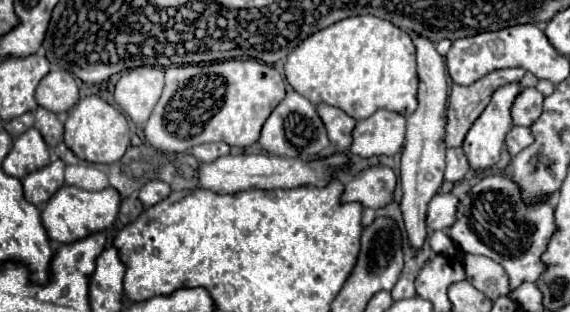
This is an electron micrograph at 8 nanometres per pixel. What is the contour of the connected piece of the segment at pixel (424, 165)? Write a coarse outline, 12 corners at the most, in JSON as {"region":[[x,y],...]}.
{"region":[[435,44],[417,48],[417,110],[401,152],[409,242],[427,236],[427,204],[445,172],[447,70]]}

